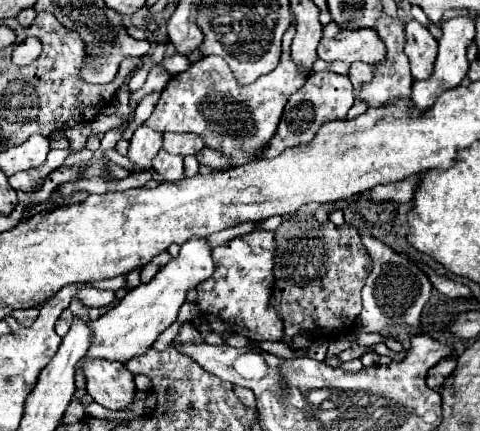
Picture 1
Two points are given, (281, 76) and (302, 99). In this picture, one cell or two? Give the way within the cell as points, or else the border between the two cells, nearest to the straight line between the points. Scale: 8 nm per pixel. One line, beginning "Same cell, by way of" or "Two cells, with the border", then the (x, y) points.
Two cells, with the border (261, 156), (263, 150), (271, 143), (275, 132), (277, 132), (279, 122), (291, 94), (294, 94), (305, 84), (307, 76)

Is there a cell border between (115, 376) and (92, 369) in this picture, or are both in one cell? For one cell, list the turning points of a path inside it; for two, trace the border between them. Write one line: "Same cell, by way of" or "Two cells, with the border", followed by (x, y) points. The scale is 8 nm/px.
Same cell, by way of (107, 374), (95, 371)

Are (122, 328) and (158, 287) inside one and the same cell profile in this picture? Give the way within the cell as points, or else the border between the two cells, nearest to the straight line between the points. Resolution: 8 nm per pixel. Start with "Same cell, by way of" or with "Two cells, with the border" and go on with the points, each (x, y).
Same cell, by way of (124, 328)

